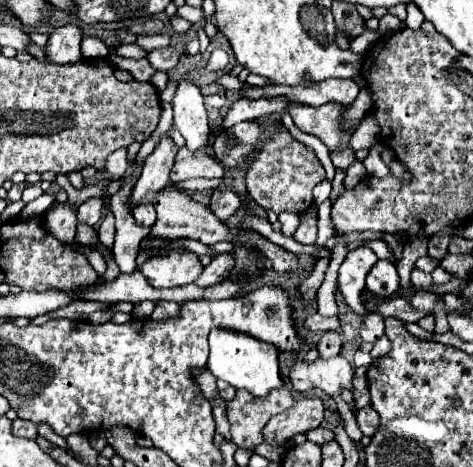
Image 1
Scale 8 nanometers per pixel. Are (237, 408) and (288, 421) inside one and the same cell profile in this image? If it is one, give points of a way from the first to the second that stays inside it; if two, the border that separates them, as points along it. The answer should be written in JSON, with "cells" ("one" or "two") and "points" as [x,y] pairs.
{"cells":"two","points":[[263,442],[263,430],[268,421],[278,415],[278,413],[288,411],[296,401]]}

